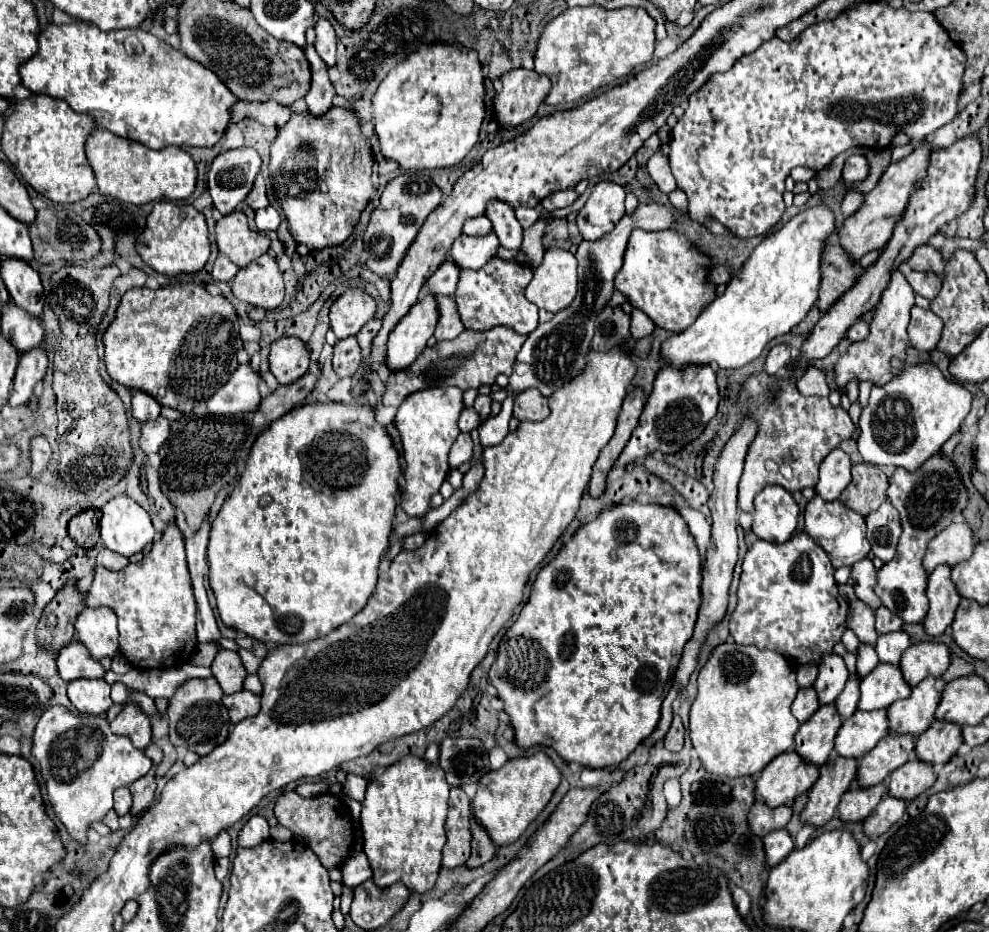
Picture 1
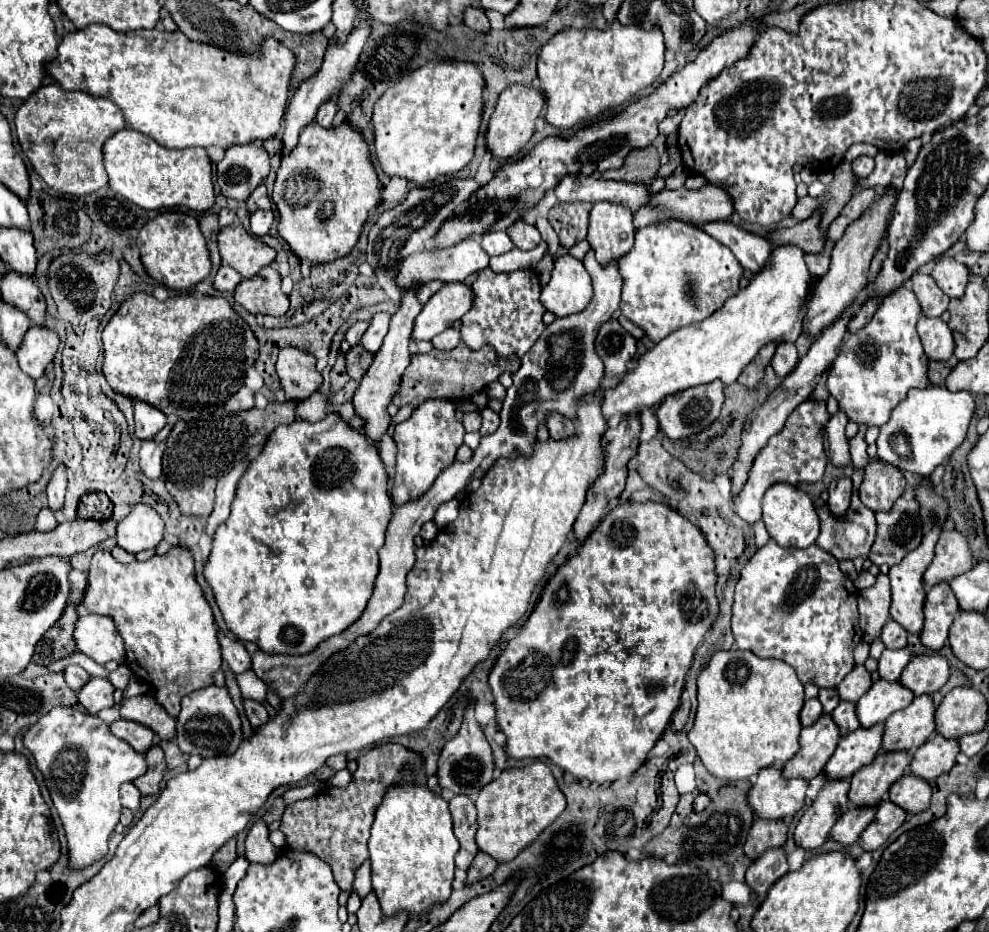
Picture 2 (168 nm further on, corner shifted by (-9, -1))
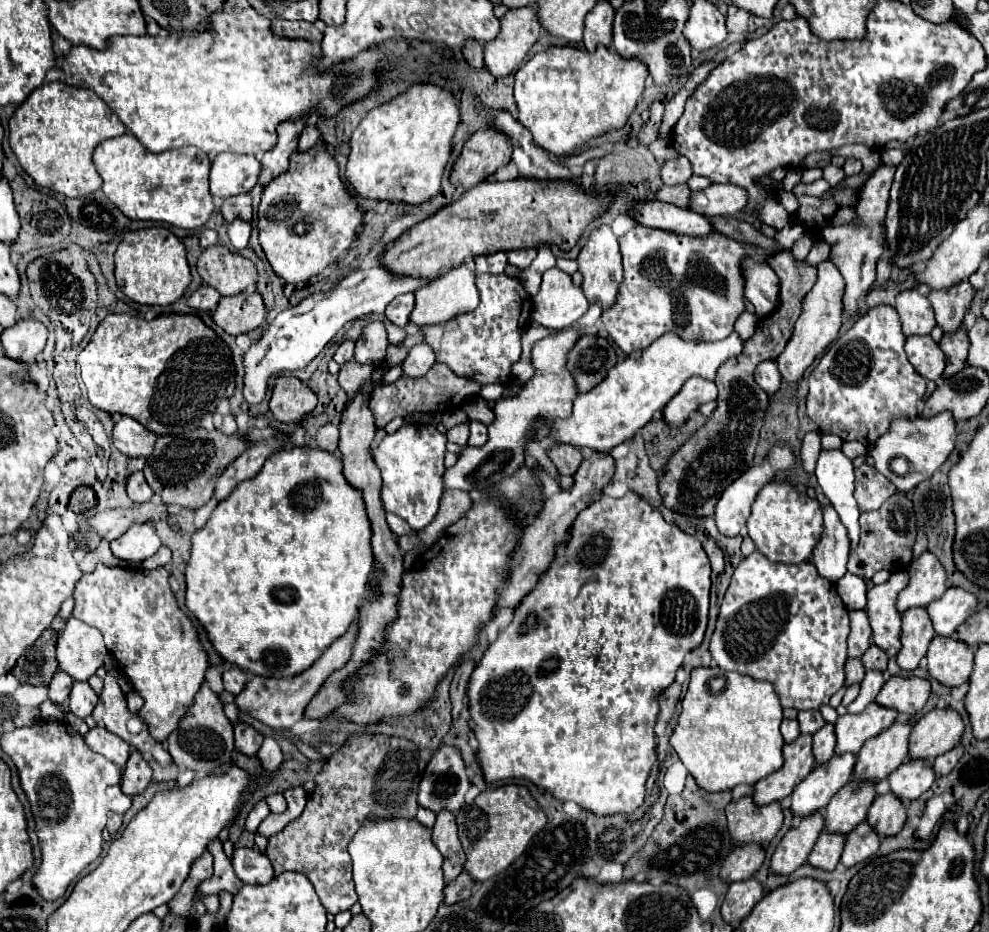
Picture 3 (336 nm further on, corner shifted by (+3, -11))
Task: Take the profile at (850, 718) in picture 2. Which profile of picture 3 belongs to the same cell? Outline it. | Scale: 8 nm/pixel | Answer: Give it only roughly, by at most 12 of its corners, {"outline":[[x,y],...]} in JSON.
{"outline":[[826,724],[812,736],[816,766],[834,756],[834,726]]}

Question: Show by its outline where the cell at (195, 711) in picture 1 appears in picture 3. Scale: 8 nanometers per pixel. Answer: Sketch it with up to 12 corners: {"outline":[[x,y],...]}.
{"outline":[[204,684],[168,752],[206,776],[232,762],[232,722]]}

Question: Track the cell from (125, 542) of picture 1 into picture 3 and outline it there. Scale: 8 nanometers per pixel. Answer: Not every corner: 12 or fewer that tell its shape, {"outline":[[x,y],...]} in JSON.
{"outline":[[150,524],[110,542],[116,558],[144,562],[162,546]]}

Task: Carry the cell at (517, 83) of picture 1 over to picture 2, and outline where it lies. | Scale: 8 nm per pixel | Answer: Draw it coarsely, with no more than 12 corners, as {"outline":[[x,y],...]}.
{"outline":[[508,86],[486,132],[498,158],[518,154],[546,108],[538,88]]}

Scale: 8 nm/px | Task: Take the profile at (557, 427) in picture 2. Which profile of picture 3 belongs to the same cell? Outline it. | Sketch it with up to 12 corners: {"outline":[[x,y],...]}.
{"outline":[[556,444],[548,456],[562,476],[574,476],[584,460],[568,444]]}

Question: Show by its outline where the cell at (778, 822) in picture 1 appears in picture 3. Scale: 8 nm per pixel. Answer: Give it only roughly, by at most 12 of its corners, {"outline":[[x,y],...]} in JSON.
{"outline":[[756,844],[736,846],[724,860],[724,884],[748,880],[764,862]]}

